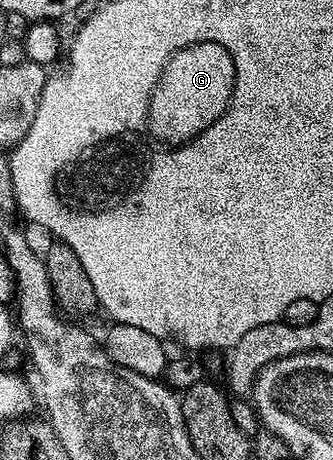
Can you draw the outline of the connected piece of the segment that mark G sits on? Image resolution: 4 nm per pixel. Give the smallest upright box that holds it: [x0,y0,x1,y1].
[148,42,233,147]

